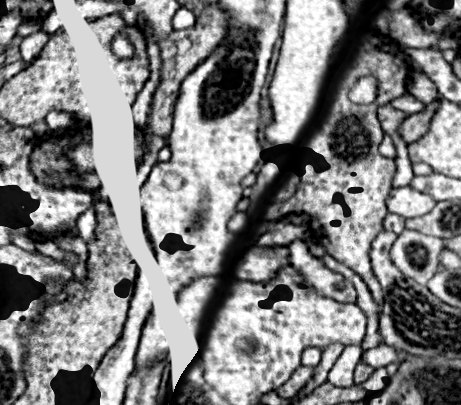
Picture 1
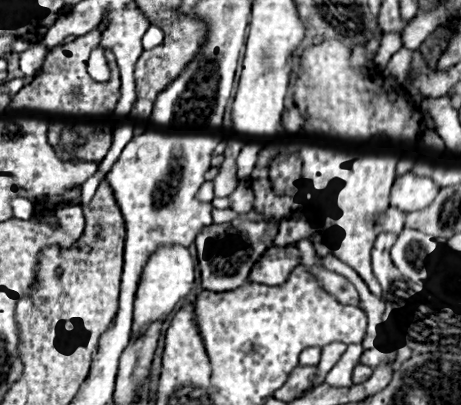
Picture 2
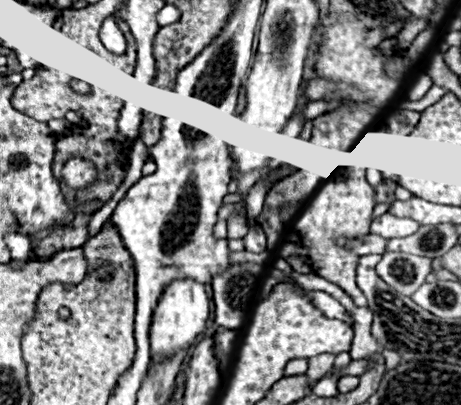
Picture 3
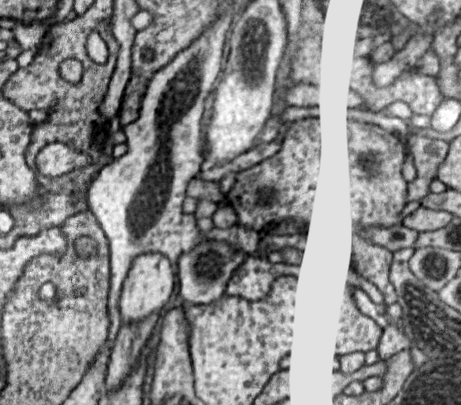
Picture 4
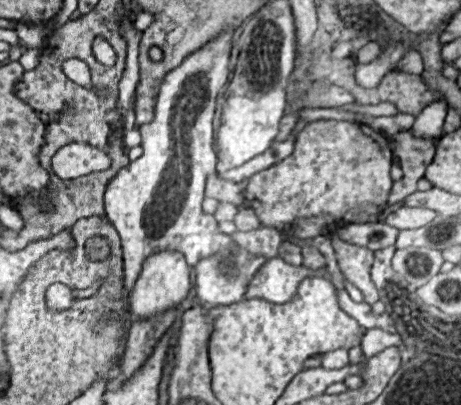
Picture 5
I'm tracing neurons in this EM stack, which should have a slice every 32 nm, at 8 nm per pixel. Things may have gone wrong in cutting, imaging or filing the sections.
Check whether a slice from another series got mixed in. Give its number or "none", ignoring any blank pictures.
none

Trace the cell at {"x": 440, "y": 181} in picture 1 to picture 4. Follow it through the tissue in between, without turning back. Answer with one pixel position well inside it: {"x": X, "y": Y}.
{"x": 458, "y": 204}

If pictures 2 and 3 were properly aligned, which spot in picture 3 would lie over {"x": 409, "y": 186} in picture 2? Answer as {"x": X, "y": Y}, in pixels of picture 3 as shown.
{"x": 389, "y": 221}

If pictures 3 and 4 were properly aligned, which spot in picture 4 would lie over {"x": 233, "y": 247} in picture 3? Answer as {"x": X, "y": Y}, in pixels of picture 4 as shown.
{"x": 199, "y": 223}

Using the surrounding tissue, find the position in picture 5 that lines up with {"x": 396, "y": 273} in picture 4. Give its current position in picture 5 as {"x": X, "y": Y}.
{"x": 377, "y": 271}

